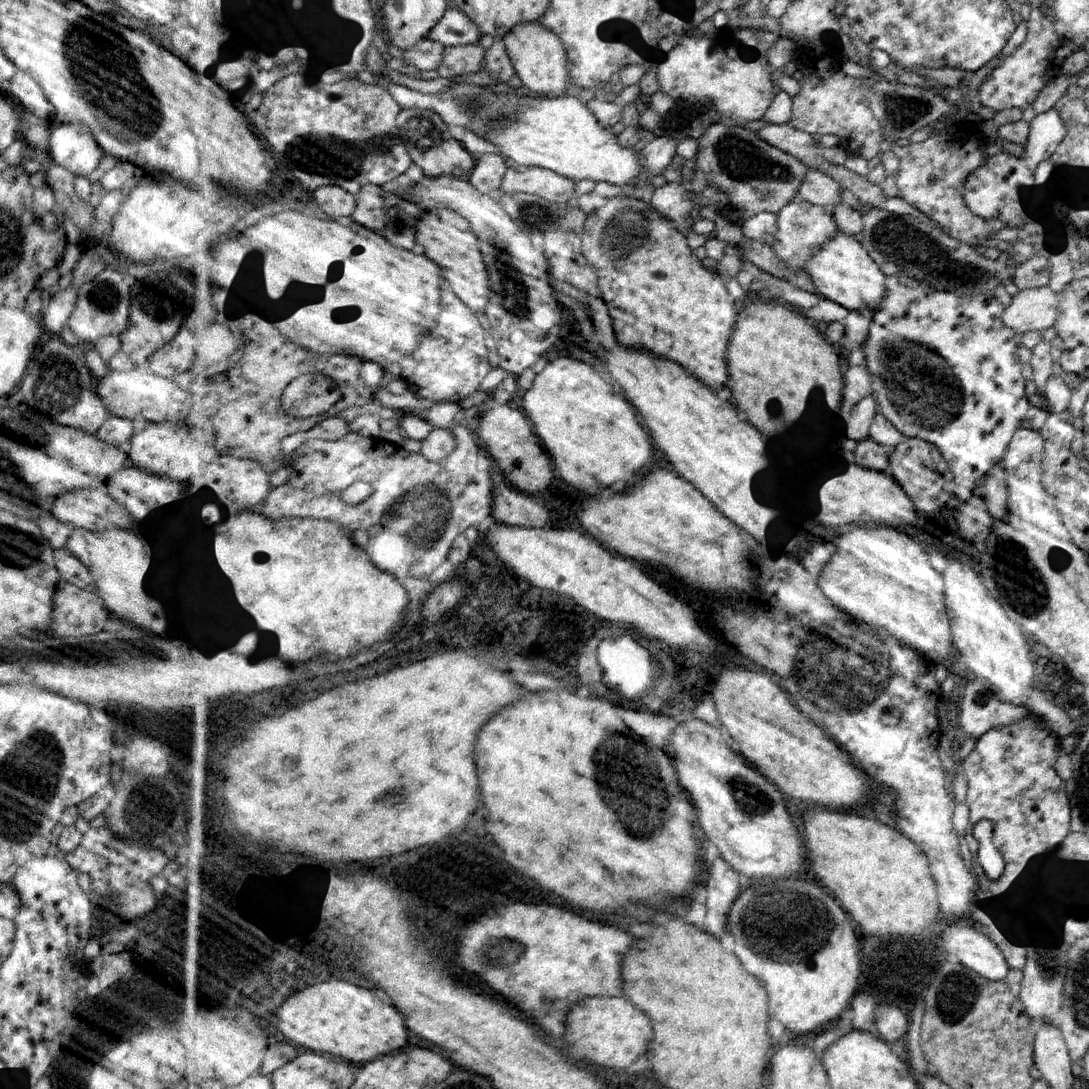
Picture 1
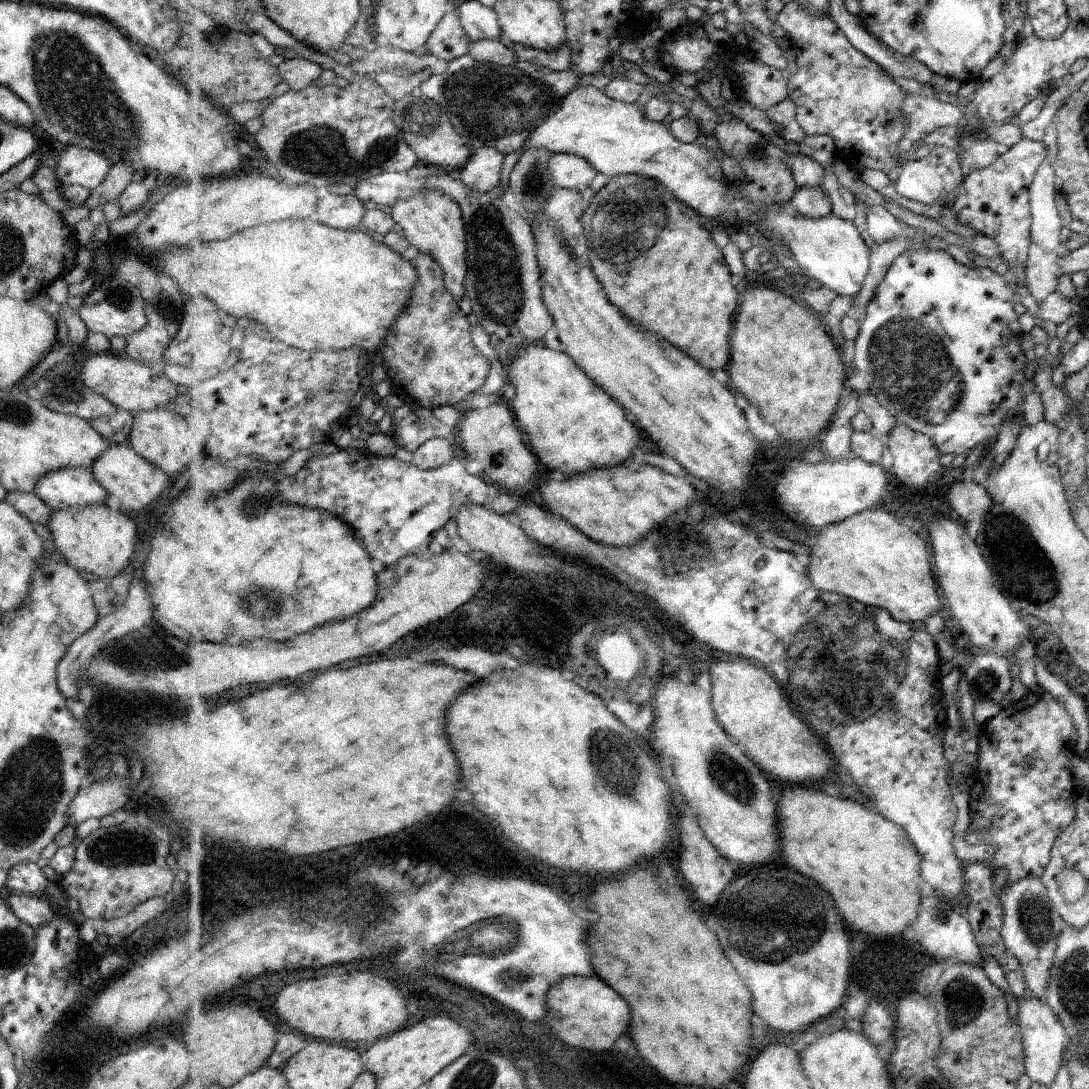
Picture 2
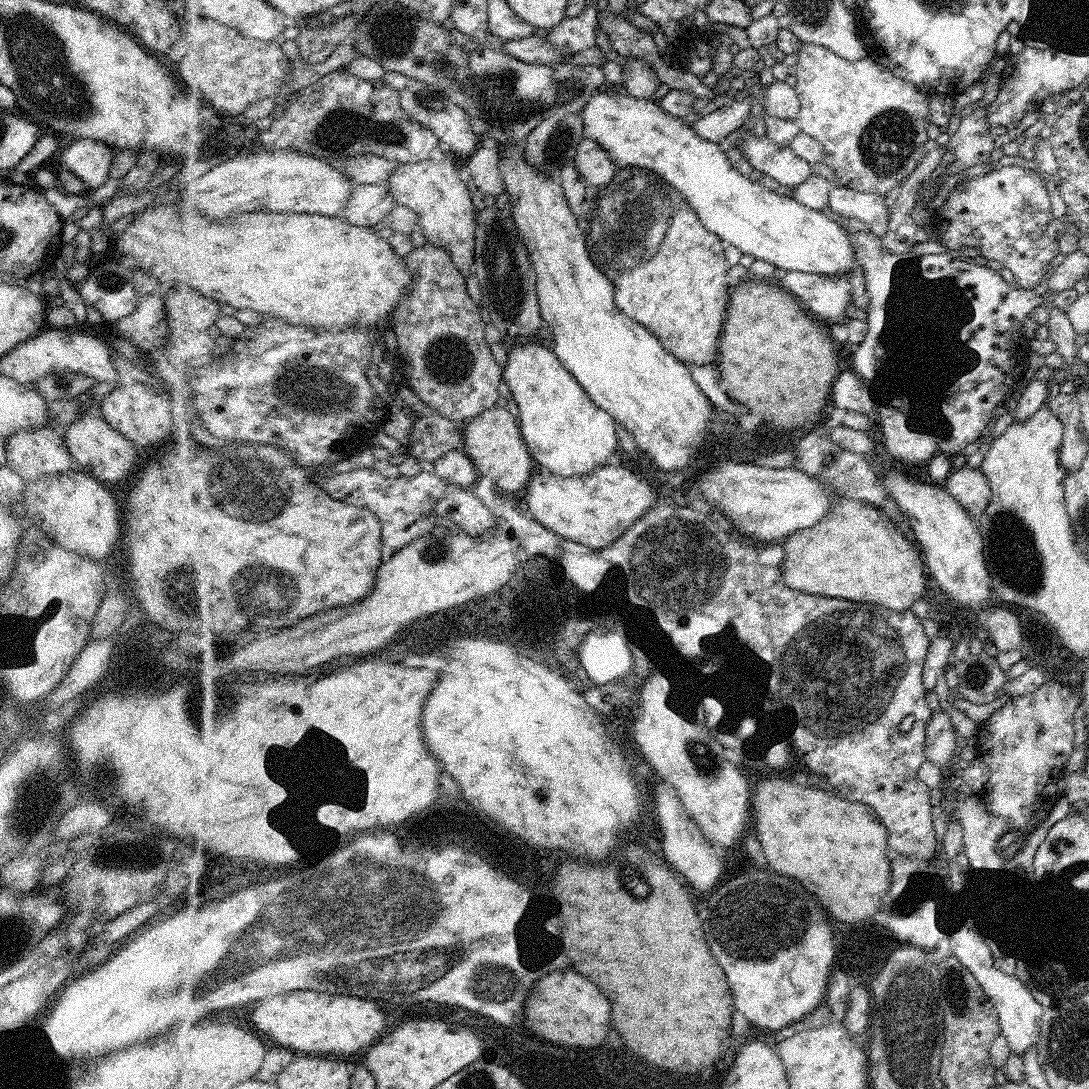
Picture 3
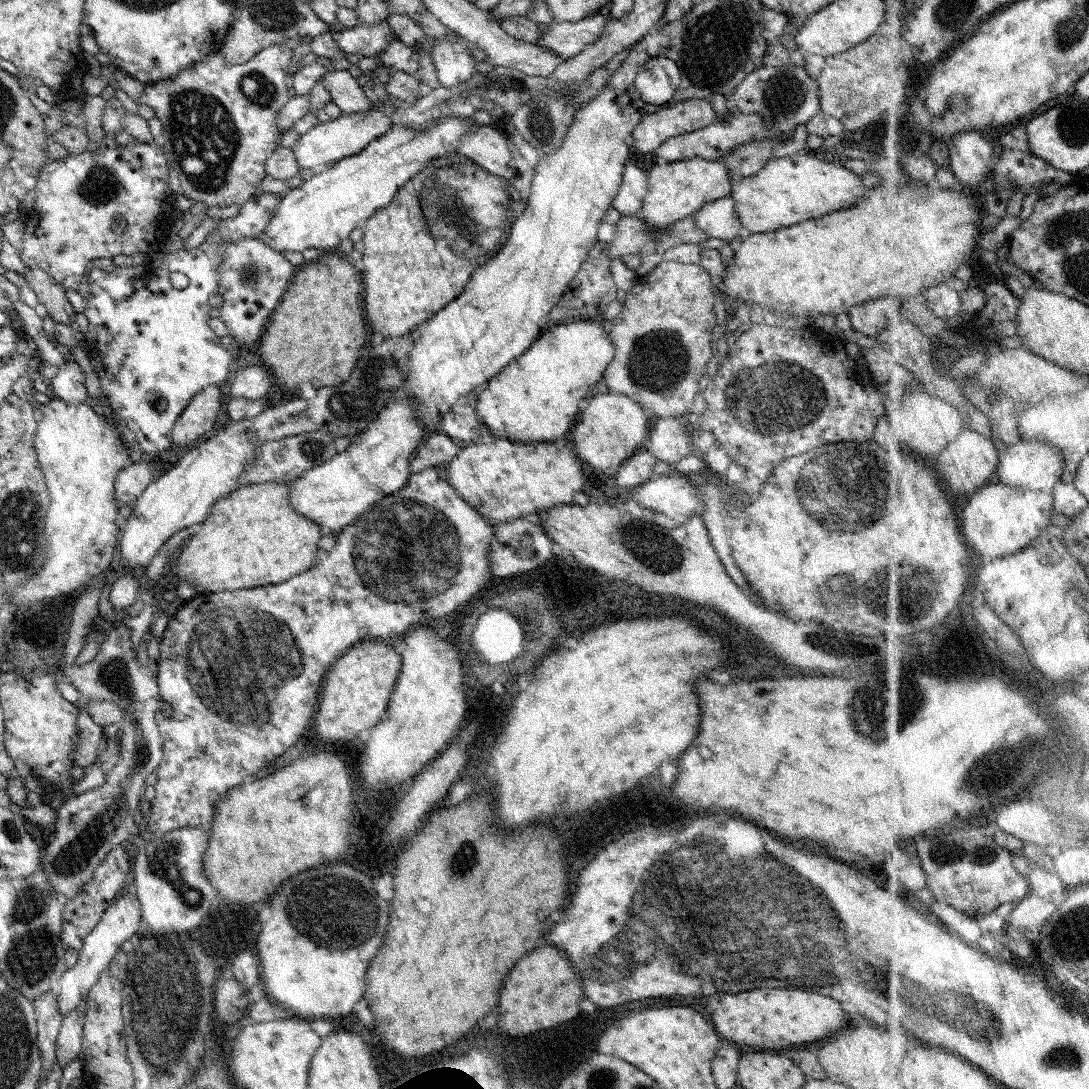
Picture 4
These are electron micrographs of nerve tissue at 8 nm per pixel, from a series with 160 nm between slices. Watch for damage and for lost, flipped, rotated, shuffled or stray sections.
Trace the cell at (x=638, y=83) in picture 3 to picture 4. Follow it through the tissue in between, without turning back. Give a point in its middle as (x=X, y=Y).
(x=453, y=64)

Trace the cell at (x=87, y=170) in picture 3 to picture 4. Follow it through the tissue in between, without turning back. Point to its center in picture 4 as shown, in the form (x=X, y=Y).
(x=971, y=157)

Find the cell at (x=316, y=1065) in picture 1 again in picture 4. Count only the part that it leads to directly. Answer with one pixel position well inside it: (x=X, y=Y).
(x=769, y=1080)

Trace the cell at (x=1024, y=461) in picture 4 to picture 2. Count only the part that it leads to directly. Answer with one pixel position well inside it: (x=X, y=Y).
(x=70, y=486)

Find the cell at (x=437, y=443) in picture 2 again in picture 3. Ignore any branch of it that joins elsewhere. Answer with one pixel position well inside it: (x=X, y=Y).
(x=458, y=470)

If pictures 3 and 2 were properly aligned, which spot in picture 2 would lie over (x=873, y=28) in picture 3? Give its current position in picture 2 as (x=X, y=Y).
(x=872, y=15)

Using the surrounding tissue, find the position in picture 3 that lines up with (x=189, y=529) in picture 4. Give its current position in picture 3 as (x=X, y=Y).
(x=900, y=532)

